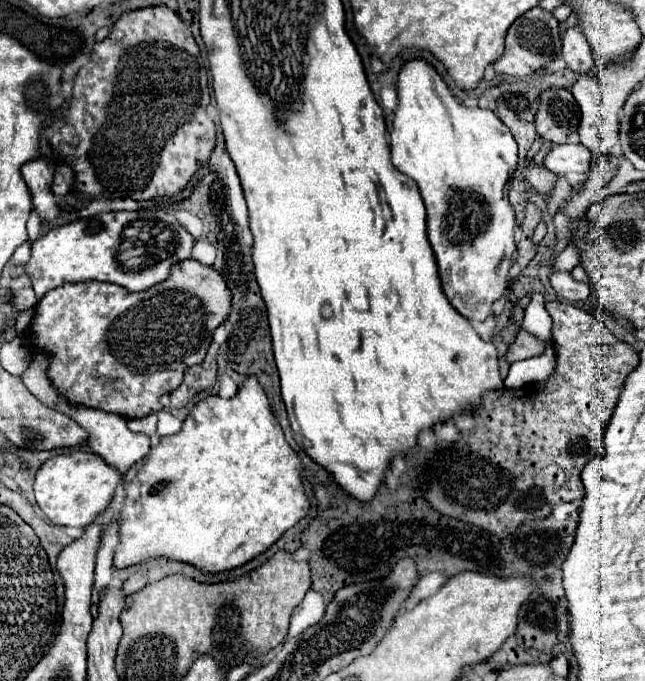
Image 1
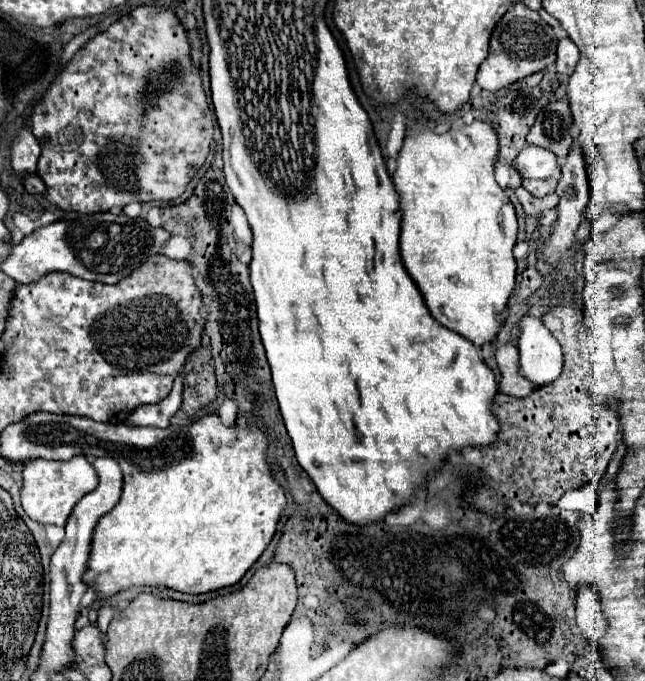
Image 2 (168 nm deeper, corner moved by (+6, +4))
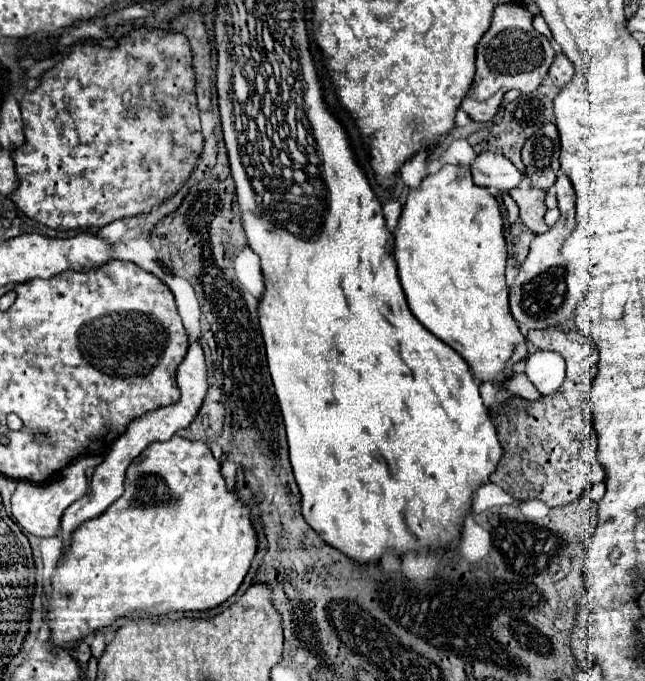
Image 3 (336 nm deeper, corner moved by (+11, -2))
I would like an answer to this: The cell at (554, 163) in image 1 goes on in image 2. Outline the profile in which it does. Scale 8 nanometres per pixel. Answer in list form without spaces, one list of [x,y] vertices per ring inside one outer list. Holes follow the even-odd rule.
[[[527,144],[513,166],[519,170],[521,178],[549,178],[559,170],[559,158],[551,150]]]

